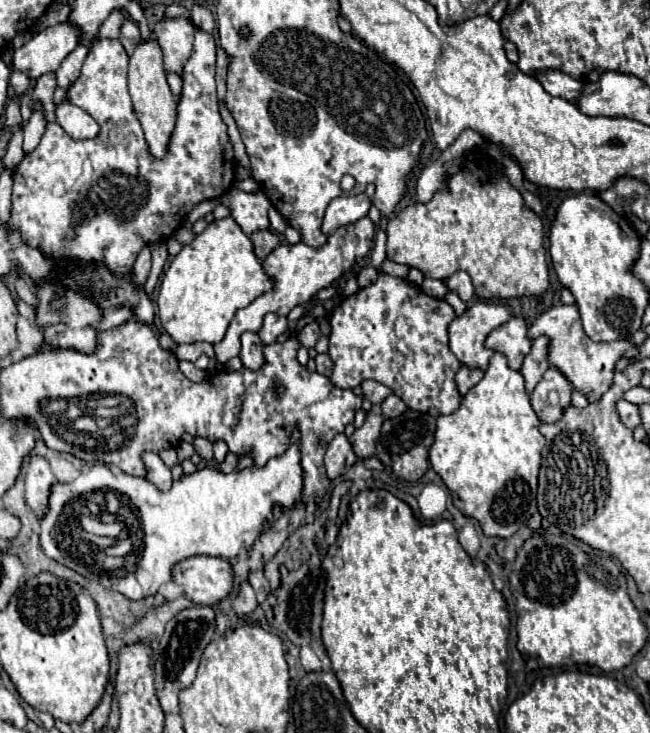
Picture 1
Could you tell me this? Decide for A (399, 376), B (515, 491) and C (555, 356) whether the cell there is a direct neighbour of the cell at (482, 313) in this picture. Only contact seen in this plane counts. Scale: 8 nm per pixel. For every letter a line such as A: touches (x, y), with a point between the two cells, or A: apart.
A: touches (448, 343)
B: touches (488, 361)
C: apart

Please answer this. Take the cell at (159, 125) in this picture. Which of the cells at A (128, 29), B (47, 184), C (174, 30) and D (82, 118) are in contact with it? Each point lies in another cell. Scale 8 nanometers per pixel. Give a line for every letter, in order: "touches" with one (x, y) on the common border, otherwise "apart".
A: touches (134, 47)
B: touches (140, 121)
C: touches (162, 53)
D: apart

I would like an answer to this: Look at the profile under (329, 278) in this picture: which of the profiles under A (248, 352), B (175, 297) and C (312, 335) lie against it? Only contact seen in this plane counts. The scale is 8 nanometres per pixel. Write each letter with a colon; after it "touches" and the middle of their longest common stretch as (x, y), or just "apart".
A: touches (240, 337)
B: touches (252, 301)
C: apart

